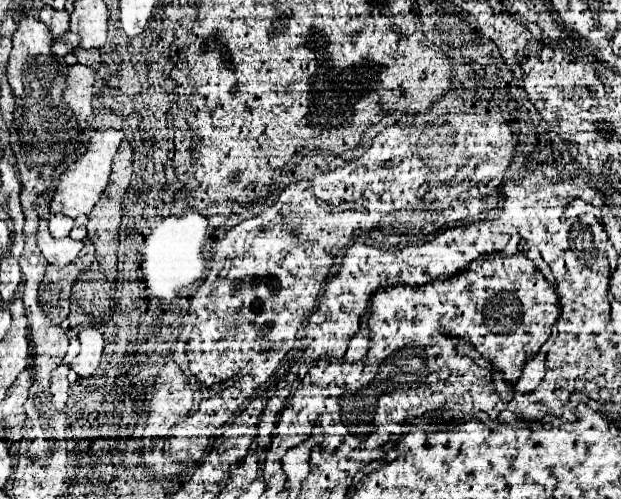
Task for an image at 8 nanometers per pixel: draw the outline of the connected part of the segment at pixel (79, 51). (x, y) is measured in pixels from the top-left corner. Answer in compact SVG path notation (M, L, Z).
M78 46L78 48L74 50L74 56L76 56L78 64L84 64L84 66L88 66L88 68L94 68L94 70L96 70L96 68L100 66L100 52L98 52L96 48L86 50L86 48Z

